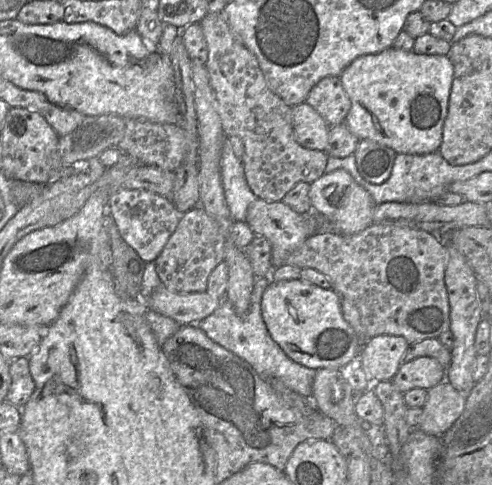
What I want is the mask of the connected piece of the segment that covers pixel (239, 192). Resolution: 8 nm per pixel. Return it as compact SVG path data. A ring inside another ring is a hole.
M226 138L220 155L220 174L224 196L233 221L246 221L248 206L257 199L247 184L243 164Z

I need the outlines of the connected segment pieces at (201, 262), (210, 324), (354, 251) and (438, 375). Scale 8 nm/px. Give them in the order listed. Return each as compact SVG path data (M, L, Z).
M196 206L181 215L176 230L154 261L162 285L178 294L204 292L212 270L223 261L225 236L218 223L201 206Z
M270 275L255 277L249 309L245 315L238 315L233 305L228 300L223 299L219 307L212 314L199 321L197 326L211 340L247 361L264 379L275 380L290 391L311 398L312 385L317 370L308 368L289 358L271 338L262 318L261 299L269 283Z
M372 223L358 234L351 236L343 235L334 231L325 233L312 233L305 241L285 259L282 265L294 265L299 268L313 268L324 274L331 288L340 295L342 299L349 299L358 309L361 323L363 325L363 346L366 341L378 335L402 336L409 344L418 343L429 338L438 338L439 335L450 329L450 307L446 285L444 282L445 270L448 260L448 250L441 239L418 227L399 227L394 224Z
M428 356L403 363L392 379L394 386L402 393L413 388L430 388L446 380L446 369L438 360Z

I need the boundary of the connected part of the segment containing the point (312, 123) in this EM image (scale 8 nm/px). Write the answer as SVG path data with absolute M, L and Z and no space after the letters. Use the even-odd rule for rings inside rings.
M305 101L291 108L292 126L296 141L305 148L325 152L331 127Z

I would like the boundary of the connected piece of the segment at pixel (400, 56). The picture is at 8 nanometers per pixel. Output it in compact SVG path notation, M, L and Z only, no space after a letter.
M392 46L377 54L359 56L339 75L351 101L344 123L359 140L369 139L391 148L397 154L422 155L438 151L448 113L453 74L453 65L445 55L418 55L412 50L398 50Z

